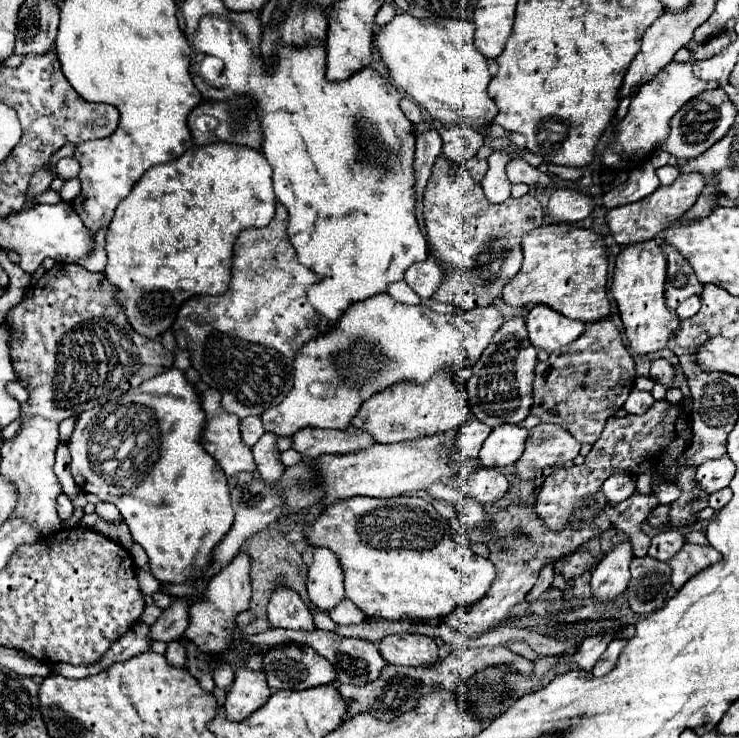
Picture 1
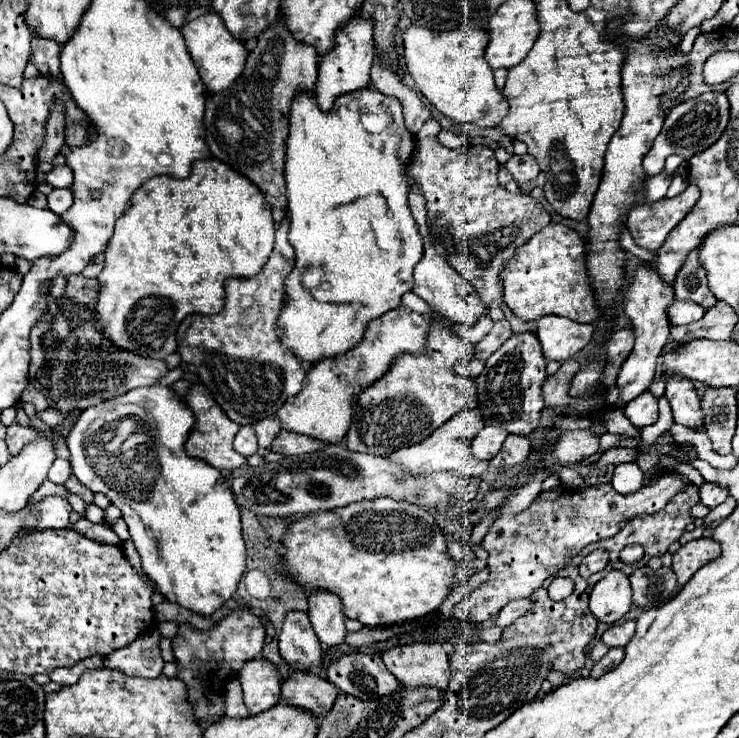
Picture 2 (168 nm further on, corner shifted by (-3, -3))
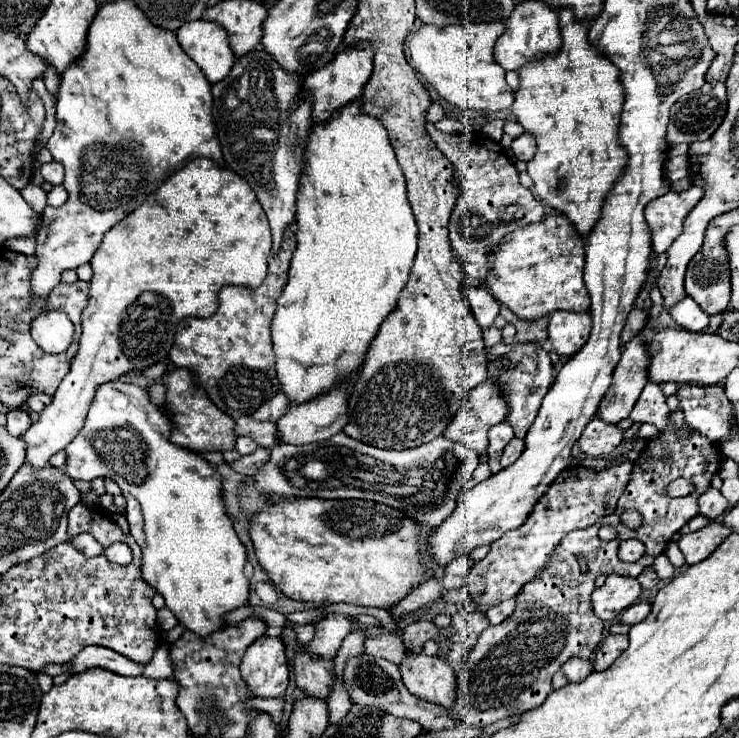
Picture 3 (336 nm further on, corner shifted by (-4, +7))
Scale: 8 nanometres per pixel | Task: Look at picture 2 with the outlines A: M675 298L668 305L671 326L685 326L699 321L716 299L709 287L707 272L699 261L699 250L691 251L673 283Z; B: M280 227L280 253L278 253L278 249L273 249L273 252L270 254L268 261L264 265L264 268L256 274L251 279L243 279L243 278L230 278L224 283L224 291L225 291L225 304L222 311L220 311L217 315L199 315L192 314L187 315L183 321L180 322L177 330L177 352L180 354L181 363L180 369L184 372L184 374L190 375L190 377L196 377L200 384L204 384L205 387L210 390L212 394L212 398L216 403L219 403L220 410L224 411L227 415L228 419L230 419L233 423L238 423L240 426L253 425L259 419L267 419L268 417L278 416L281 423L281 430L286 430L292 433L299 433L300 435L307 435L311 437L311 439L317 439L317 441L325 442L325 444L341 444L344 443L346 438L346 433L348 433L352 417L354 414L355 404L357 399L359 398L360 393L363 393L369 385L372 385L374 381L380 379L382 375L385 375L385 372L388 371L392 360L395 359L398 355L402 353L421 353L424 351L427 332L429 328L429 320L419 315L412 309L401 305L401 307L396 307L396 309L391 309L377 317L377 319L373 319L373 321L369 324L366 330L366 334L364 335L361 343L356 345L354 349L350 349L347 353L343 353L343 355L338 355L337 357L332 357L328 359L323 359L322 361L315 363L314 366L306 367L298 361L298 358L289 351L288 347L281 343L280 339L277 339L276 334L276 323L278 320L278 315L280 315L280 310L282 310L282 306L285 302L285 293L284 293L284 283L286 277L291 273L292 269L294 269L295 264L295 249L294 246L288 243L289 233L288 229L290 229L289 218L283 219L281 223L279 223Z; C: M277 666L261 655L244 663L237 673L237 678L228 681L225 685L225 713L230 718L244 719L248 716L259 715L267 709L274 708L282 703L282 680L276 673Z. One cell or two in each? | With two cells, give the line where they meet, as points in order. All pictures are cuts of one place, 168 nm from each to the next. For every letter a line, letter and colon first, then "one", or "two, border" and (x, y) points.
A: two, border (675, 298), (691, 300), (705, 309)
B: two, border (307, 369), (302, 387), (276, 412), (277, 415)
C: two, border (237, 678), (242, 689), (243, 703), (250, 715)

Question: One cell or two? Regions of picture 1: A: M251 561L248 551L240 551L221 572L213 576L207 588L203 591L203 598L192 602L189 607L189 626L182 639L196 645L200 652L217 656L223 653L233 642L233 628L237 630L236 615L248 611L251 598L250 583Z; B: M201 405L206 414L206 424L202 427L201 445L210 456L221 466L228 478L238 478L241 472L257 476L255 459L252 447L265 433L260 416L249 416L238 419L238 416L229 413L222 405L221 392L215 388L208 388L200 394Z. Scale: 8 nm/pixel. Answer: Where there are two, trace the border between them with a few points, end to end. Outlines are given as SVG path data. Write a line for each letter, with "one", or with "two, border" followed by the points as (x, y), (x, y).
A: one
B: two, border (240, 419), (240, 435), (251, 447)

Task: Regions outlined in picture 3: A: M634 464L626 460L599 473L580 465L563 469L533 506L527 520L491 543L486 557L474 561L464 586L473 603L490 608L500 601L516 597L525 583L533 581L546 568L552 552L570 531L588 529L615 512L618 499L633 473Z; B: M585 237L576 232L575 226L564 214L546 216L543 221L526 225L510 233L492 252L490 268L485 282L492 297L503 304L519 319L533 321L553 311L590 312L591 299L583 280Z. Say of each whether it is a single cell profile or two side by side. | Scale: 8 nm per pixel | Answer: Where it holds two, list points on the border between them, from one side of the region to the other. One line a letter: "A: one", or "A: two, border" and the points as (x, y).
A: one
B: one

